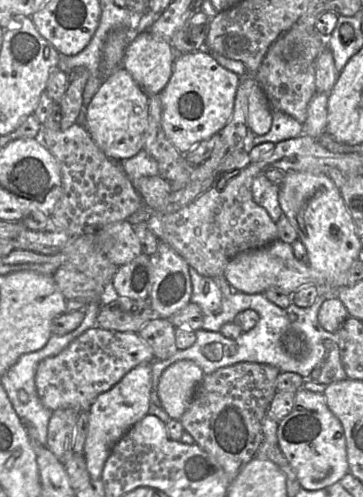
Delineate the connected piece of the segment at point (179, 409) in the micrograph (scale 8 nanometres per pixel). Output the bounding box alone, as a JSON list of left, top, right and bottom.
[158,360,204,420]

